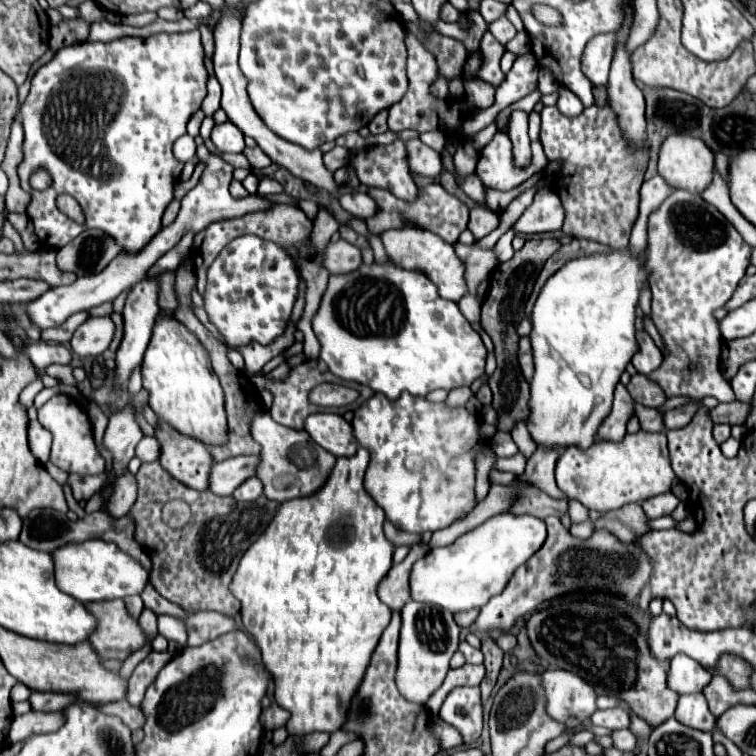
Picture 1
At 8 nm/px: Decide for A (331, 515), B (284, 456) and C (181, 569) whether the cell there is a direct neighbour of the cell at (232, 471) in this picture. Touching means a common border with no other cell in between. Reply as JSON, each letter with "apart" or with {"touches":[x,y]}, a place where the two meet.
{"A":"apart","B":{"touches":[258,465]},"C":{"touches":[219,494]}}

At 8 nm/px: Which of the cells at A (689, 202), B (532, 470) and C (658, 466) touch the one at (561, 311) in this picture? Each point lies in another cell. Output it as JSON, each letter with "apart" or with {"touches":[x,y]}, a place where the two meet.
{"A":{"touches":[646,269]},"B":{"touches":[549,449]},"C":{"touches":[578,447]}}

